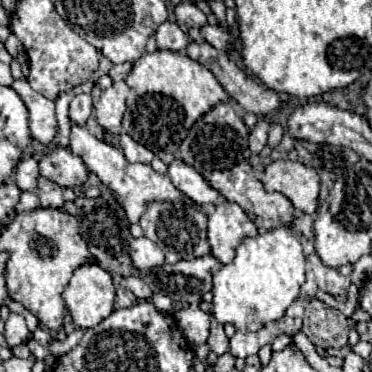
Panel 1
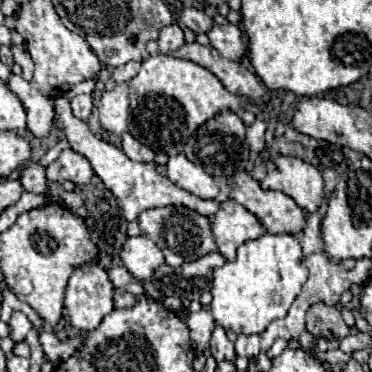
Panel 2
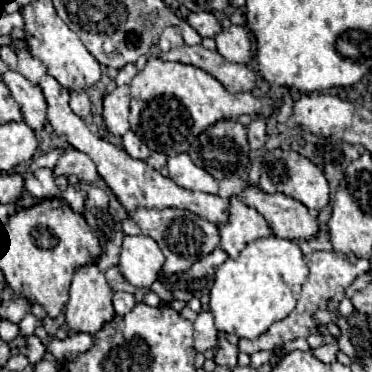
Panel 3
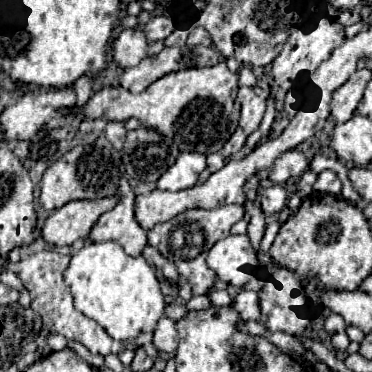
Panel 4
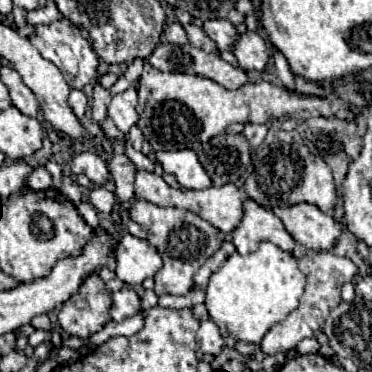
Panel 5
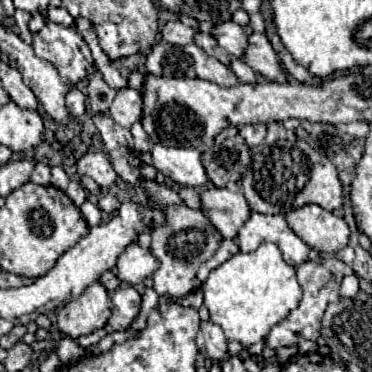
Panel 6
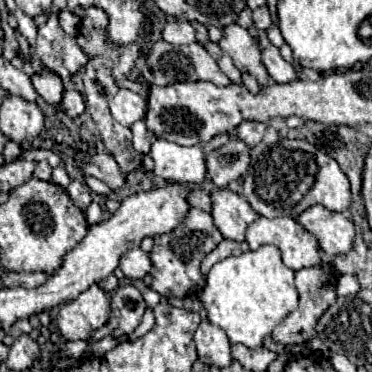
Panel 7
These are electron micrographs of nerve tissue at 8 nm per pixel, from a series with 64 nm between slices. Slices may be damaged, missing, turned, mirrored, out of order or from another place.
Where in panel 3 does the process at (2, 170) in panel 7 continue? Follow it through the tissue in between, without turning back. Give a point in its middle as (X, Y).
(5, 188)

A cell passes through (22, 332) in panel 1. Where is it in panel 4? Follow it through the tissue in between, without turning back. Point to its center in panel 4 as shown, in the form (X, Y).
(333, 323)

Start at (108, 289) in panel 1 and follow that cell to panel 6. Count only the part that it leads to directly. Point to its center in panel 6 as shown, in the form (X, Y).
(92, 310)

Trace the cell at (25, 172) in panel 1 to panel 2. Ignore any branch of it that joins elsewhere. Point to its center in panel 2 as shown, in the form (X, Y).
(35, 180)

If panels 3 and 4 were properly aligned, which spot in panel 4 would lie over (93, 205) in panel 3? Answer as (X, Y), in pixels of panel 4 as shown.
(278, 205)

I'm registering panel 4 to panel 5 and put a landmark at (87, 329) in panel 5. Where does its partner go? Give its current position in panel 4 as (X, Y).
(284, 329)

